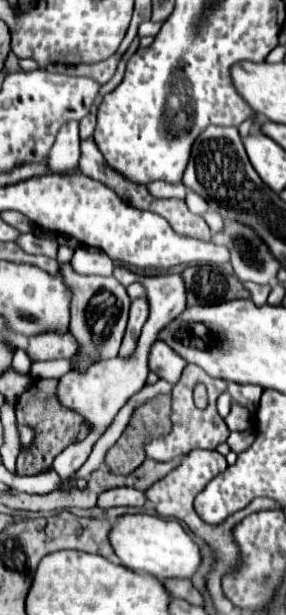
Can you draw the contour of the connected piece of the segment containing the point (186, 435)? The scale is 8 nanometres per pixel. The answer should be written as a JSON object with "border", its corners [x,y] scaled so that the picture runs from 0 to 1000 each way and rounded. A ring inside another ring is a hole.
{"border":[[[650,593],[629,620],[601,633],[601,701],[587,711],[545,714],[524,724],[510,724],[510,740],[538,750],[601,750],[608,743],[664,737],[671,730],[755,730],[769,720],[783,720],[797,714],[804,701],[790,698],[783,681],[755,668],[755,649],[783,636],[790,636],[783,616],[727,613],[727,607],[713,607],[699,597]],[[692,623],[713,623],[727,633],[727,662],[720,665],[685,665],[685,659],[671,652],[671,636],[678,636],[678,626],[692,626]]]}

